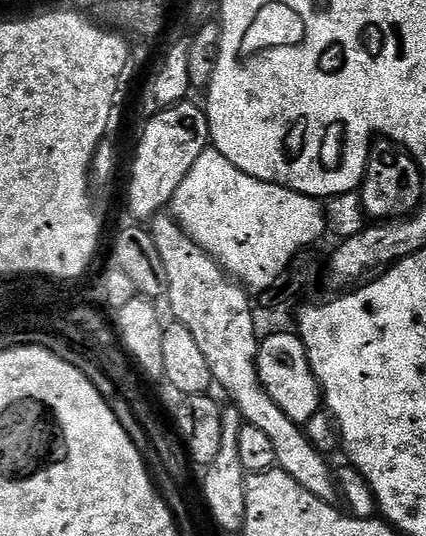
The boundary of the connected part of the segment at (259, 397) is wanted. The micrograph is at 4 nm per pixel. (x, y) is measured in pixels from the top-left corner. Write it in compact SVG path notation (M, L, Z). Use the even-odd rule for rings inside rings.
M156 216L150 219L149 233L157 252L161 252L161 264L165 264L167 292L165 302L171 305L170 317L185 324L201 348L209 364L209 372L215 377L214 385L220 386L231 397L238 417L248 426L261 428L273 444L275 466L284 470L305 492L313 492L317 500L334 503L340 497L336 471L331 470L328 455L313 448L307 439L306 429L300 423L289 420L285 412L265 392L259 379L257 356L261 334L255 331L255 318L251 315L248 291L236 282L210 254L199 247L179 227L171 216Z

